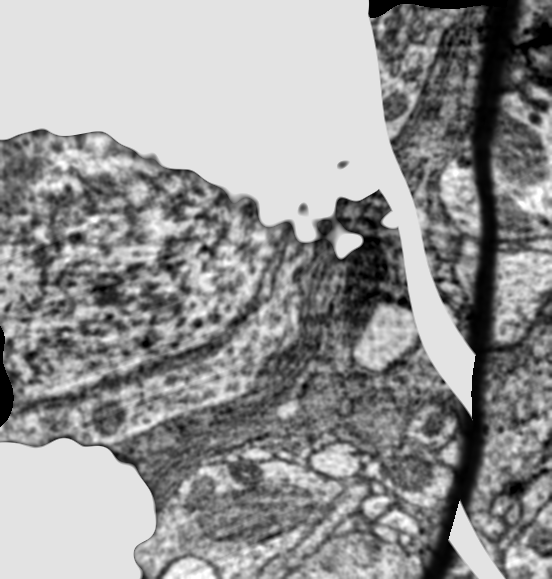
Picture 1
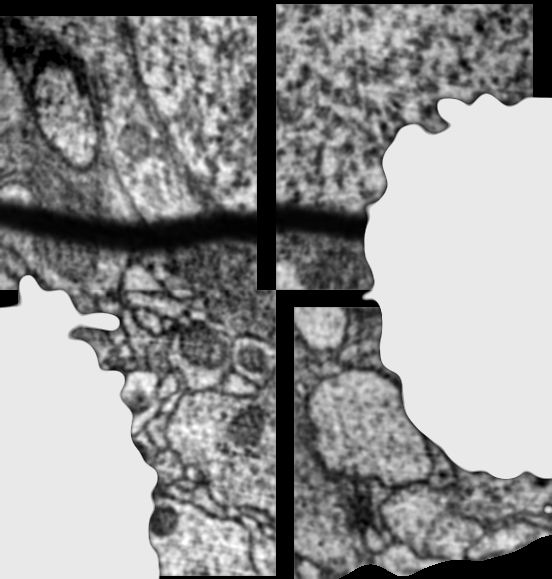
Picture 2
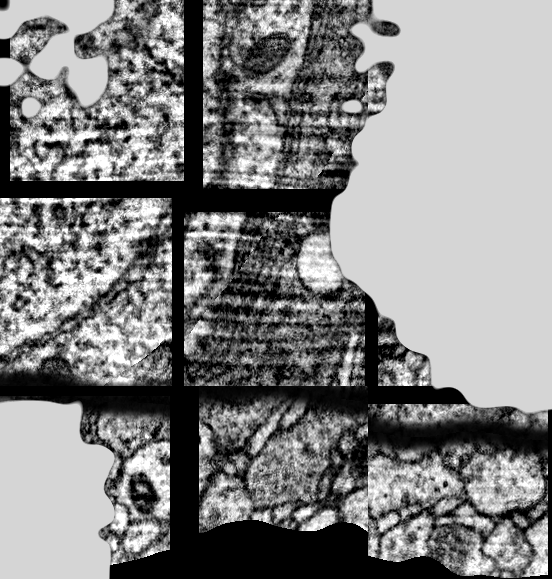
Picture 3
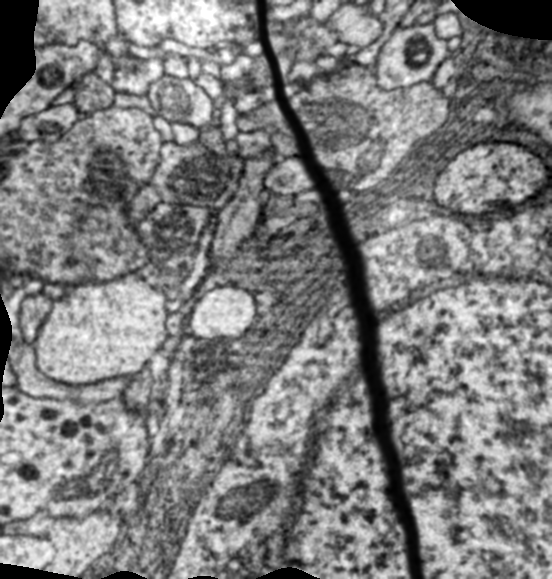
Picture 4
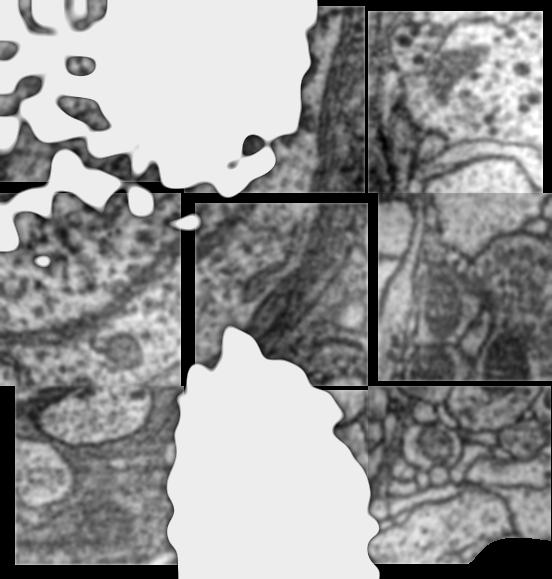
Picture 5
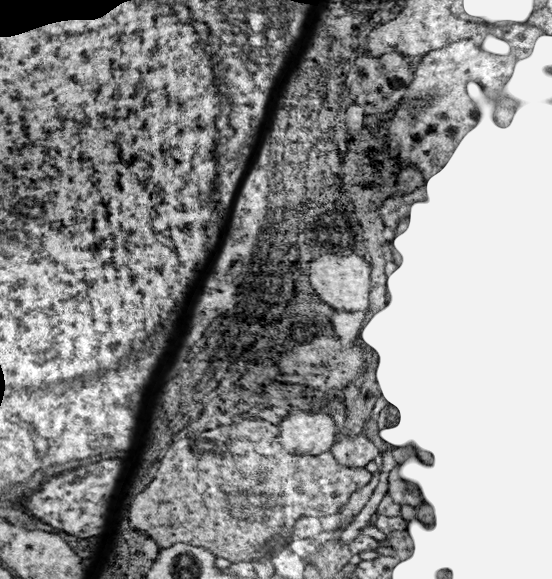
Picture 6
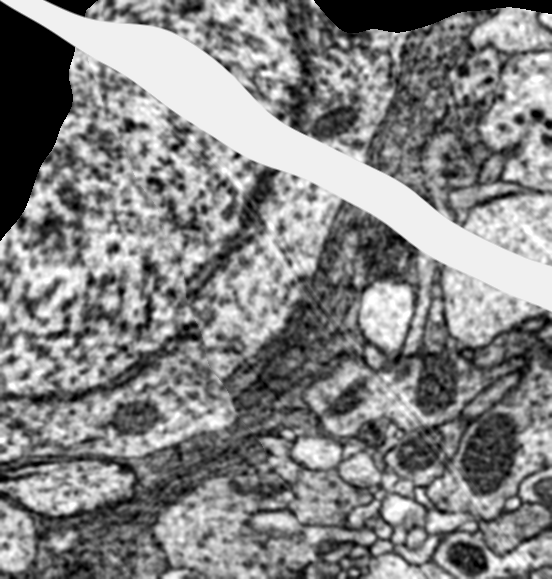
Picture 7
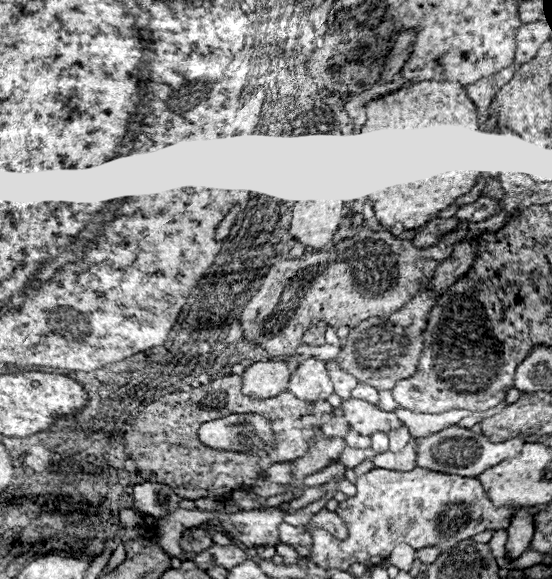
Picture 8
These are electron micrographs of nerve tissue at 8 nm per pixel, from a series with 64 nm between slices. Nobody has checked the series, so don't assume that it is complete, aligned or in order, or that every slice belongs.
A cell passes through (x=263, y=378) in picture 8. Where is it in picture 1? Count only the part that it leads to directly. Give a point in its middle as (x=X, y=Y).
(x=340, y=461)

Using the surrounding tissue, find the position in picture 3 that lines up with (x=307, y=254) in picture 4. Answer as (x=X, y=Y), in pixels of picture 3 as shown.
(x=263, y=327)

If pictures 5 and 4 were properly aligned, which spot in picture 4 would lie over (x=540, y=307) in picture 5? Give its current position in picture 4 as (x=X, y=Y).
(x=63, y=217)

